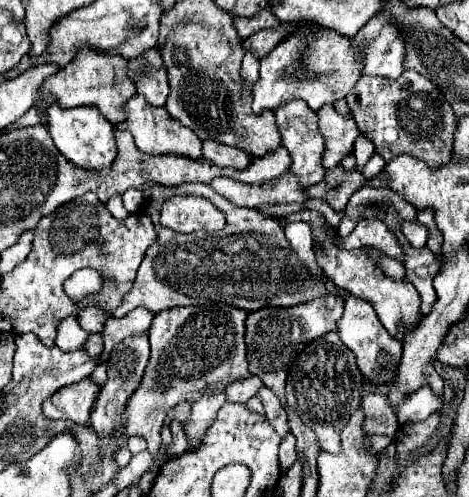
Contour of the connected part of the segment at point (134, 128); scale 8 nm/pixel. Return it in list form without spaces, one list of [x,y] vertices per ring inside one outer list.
[[[133,95],[127,105],[127,119],[123,121],[123,129],[127,129],[133,137],[135,137],[135,145],[143,151],[143,153],[167,153],[167,151],[173,151],[175,155],[183,155],[183,157],[191,157],[191,159],[203,159],[203,153],[201,153],[201,141],[199,137],[183,127],[179,121],[175,121],[167,111],[165,107],[153,107],[149,105],[143,95]]]

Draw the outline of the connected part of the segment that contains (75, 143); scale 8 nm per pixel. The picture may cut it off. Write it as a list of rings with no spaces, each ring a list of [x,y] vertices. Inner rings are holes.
[[[51,105],[47,109],[47,131],[51,133],[51,139],[59,153],[83,169],[103,169],[109,167],[117,155],[115,139],[113,139],[113,125],[101,117],[101,113],[95,107],[75,107],[75,109],[63,109],[59,105]]]

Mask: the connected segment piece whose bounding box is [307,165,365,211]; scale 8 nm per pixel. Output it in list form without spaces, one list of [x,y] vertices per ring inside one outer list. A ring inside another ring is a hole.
[[[341,165],[327,171],[325,179],[313,187],[309,187],[309,197],[317,197],[327,201],[335,211],[343,211],[347,199],[353,191],[363,187],[365,177],[357,171],[347,171]]]

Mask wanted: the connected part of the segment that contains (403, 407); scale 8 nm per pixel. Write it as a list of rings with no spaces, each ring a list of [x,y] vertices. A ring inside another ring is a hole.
[[[425,385],[425,387],[419,387],[413,395],[405,397],[403,403],[395,407],[395,415],[399,423],[405,425],[413,421],[425,421],[429,415],[441,411],[441,407],[443,407],[443,399]]]

